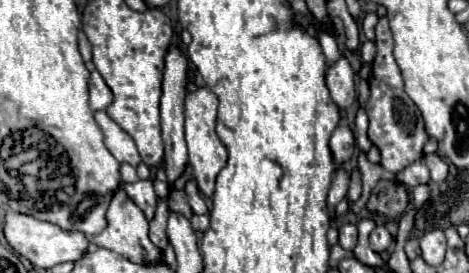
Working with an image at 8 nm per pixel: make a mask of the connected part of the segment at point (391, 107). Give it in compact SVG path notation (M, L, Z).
M382 16L376 24L376 48L378 52L372 62L372 78L370 78L370 102L366 108L370 120L368 138L382 154L380 166L396 174L422 156L422 146L428 140L428 136L424 136L424 120L420 116L420 110L404 92L400 68L392 56L394 44L386 16Z

